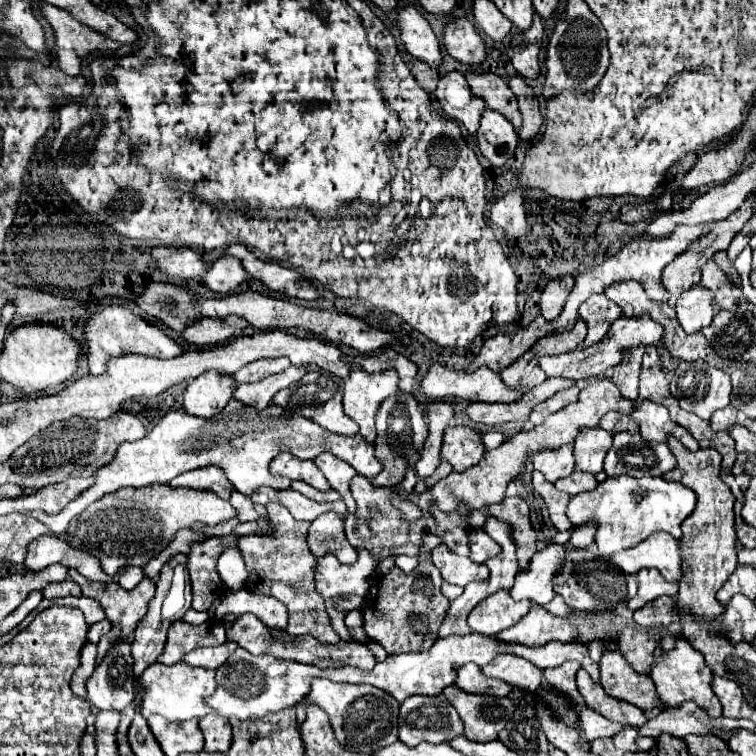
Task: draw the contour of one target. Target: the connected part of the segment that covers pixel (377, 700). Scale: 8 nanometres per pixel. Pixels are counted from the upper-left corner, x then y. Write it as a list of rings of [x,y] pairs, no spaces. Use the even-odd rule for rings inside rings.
[[[314,679],[312,691],[306,701],[318,705],[330,715],[336,739],[346,749],[358,753],[374,753],[376,749],[386,747],[398,739],[396,727],[398,727],[400,703],[394,701],[394,697],[390,697],[382,689],[376,689],[372,685],[350,685],[350,683],[332,683],[328,679]]]

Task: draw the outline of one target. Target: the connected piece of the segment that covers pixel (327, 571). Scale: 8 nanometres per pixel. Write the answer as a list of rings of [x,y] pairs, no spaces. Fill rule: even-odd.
[[[356,549],[358,559],[352,565],[342,565],[334,555],[326,555],[322,561],[316,563],[316,587],[324,599],[342,595],[342,593],[356,593],[366,597],[370,589],[370,577],[376,571],[378,559],[366,549]]]

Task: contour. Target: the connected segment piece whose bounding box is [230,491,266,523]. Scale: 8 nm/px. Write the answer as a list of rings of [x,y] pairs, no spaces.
[[[238,491],[232,493],[230,503],[232,503],[232,507],[238,511],[238,519],[240,519],[242,523],[246,523],[246,521],[256,521],[256,519],[260,519],[260,517],[266,517],[264,505],[252,503],[248,497],[244,497],[244,495],[238,493]]]

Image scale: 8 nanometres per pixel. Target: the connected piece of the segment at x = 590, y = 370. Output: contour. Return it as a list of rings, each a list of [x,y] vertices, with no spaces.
[[[620,317],[618,321],[614,321],[614,325],[610,327],[610,333],[606,333],[606,337],[602,337],[602,341],[598,341],[596,345],[590,347],[580,347],[576,351],[564,353],[564,355],[554,355],[554,357],[542,357],[540,367],[548,377],[566,377],[566,379],[584,379],[584,377],[592,377],[592,375],[602,375],[608,367],[618,365],[618,361],[622,359],[622,355],[636,345],[658,345],[662,341],[662,325],[658,325],[656,321],[650,321],[650,317]]]

